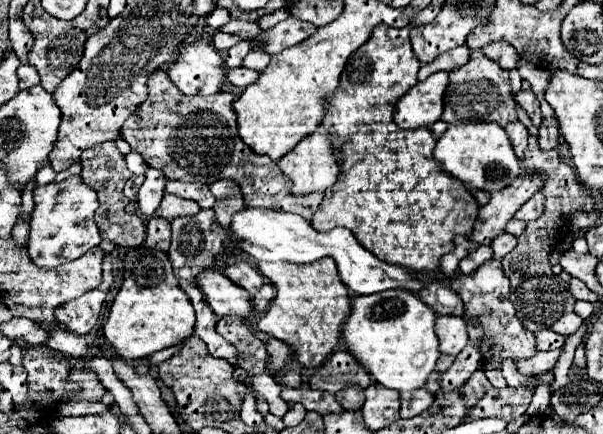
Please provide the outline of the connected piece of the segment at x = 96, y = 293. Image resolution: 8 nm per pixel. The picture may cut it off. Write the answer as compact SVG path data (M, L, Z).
M105 255L101 285L93 291L87 291L85 295L65 303L63 307L57 307L57 321L61 325L65 325L65 329L71 333L77 333L77 335L91 333L101 317L101 307L103 307L103 301L107 297L111 283L113 283L111 259L109 259L109 255Z

